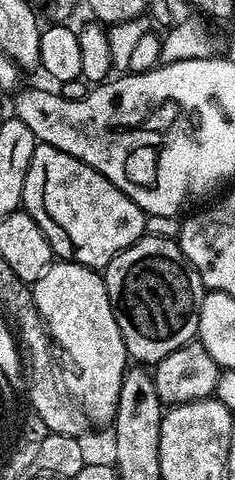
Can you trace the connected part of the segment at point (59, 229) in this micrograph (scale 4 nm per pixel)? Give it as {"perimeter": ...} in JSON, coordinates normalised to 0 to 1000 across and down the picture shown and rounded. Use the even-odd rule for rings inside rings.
{"perimeter":[[[174,296],[149,298],[136,338],[119,338],[89,431],[136,454],[153,454],[153,471],[187,479],[187,496],[204,496],[251,544],[349,550],[362,558],[447,560],[477,546],[477,538],[494,538],[494,529],[600,500],[617,485],[626,444],[596,429],[579,429],[562,413],[545,413],[391,346],[306,329],[306,321],[272,321],[272,313],[238,313],[238,304]]]}

